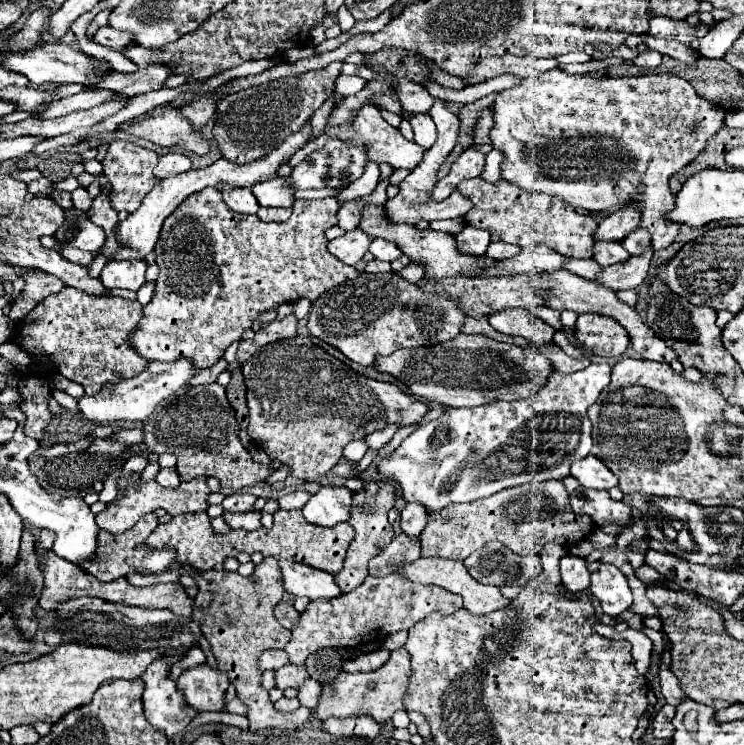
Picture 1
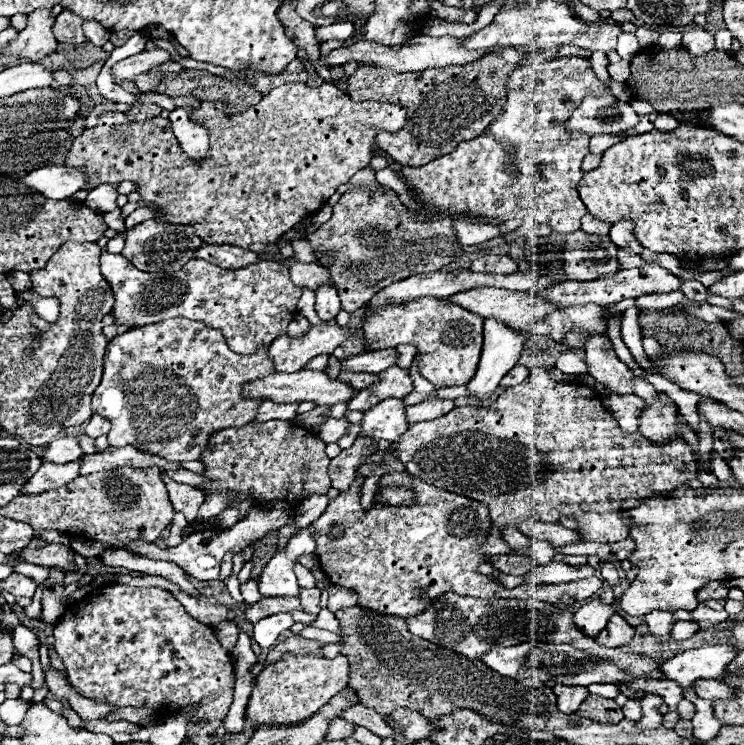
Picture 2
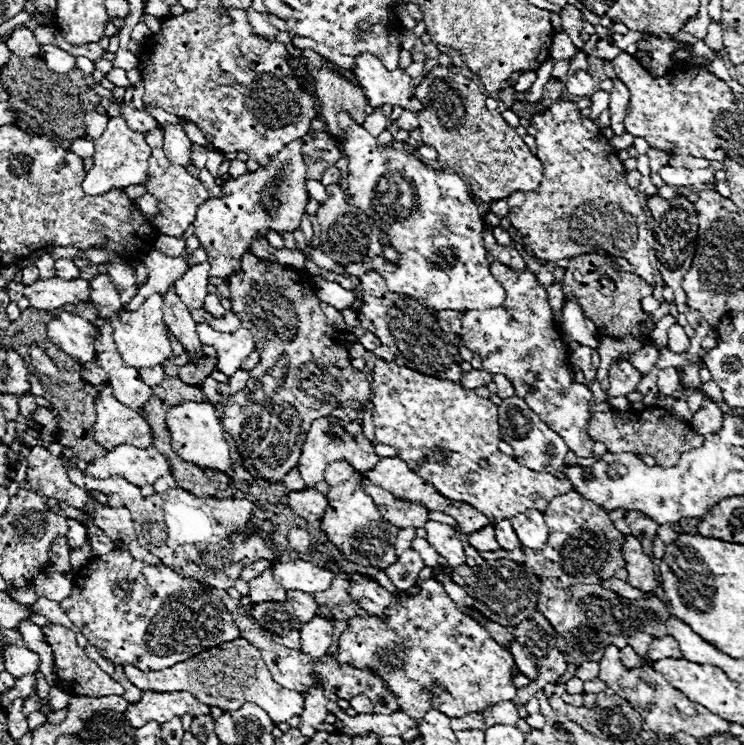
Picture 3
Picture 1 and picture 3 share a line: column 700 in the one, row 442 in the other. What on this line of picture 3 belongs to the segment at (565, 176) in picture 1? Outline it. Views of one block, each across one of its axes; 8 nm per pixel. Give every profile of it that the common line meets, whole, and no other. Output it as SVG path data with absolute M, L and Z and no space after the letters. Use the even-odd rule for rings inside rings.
M104 386L96 396L94 438L106 450L118 444L134 444L138 448L148 448L152 444L148 422L138 410L118 402L110 386Z

